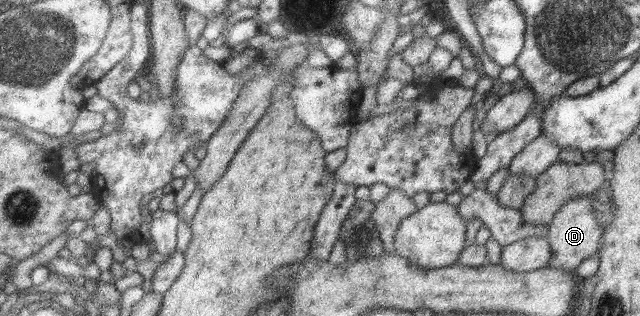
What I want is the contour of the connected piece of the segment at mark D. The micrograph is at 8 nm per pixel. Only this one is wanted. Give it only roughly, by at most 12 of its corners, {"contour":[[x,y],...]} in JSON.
{"contour":[[593,194],[557,209],[545,235],[547,261],[566,273],[597,253],[603,230]]}

